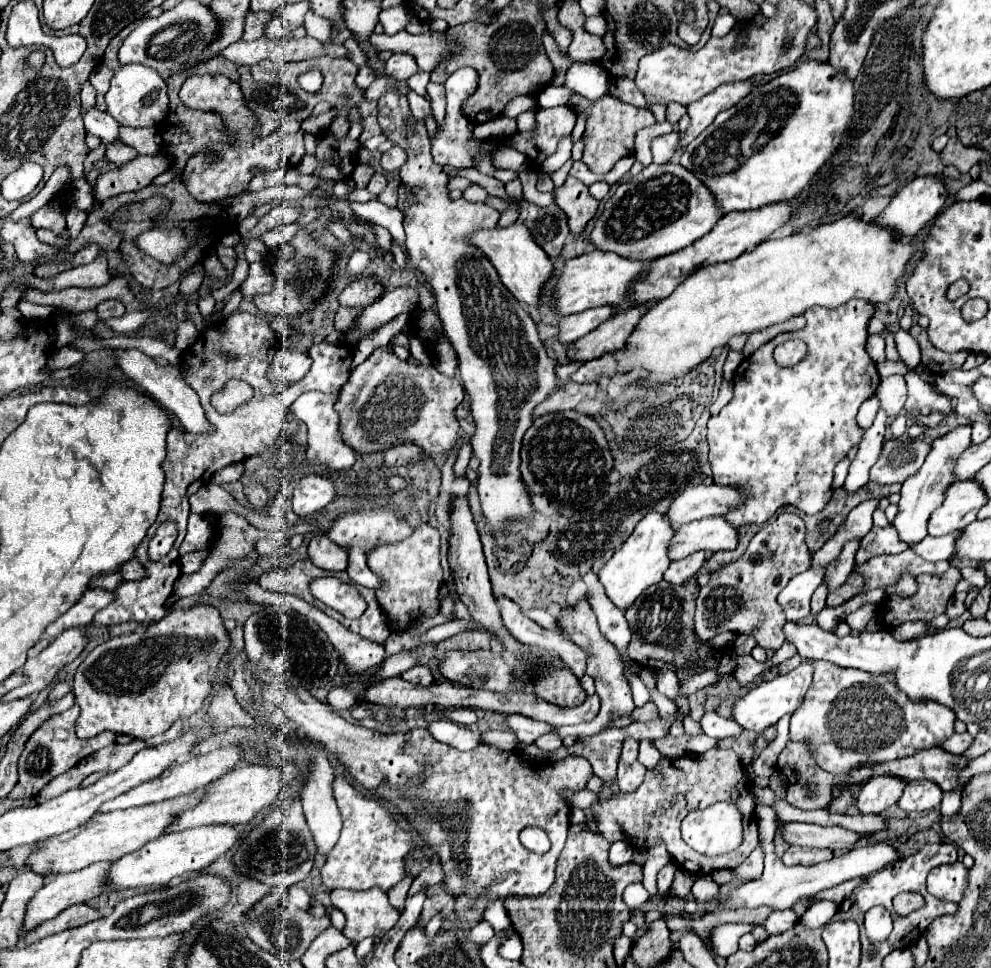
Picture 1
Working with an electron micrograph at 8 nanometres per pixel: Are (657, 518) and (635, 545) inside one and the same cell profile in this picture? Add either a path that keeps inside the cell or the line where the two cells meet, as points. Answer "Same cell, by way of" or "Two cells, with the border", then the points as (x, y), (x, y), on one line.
Same cell, by way of (655, 518), (647, 534)

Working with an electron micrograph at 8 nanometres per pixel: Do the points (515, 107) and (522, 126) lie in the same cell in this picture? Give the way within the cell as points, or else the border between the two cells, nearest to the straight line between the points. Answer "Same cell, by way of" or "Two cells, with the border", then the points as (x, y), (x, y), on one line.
Two cells, with the border (516, 120), (519, 114), (523, 114), (523, 112), (527, 112), (527, 110), (531, 110), (531, 108), (538, 108)

